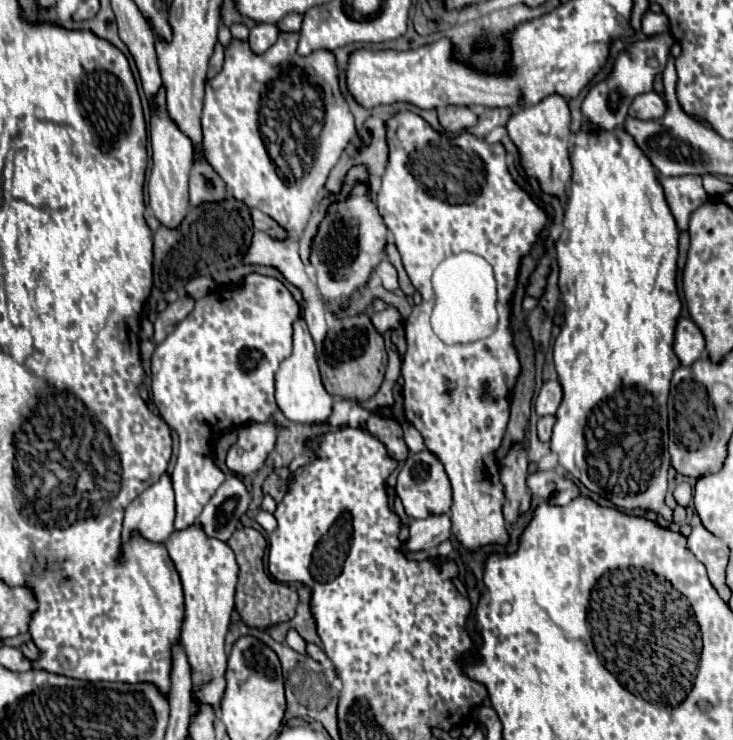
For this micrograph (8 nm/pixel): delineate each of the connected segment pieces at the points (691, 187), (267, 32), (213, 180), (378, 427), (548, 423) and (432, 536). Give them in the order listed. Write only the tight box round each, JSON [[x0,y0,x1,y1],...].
[[659,175,707,231],[249,23,279,55],[189,155,227,207],[367,415,409,461],[537,415,555,445],[401,515,451,551]]

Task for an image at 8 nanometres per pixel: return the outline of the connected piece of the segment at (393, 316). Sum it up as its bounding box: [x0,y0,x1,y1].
[371,305,403,333]

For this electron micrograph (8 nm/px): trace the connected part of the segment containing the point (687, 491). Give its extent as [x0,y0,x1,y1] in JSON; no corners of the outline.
[673,483,693,508]

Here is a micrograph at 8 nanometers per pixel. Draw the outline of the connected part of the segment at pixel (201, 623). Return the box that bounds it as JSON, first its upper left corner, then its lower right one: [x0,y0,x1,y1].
[165,525,237,705]

